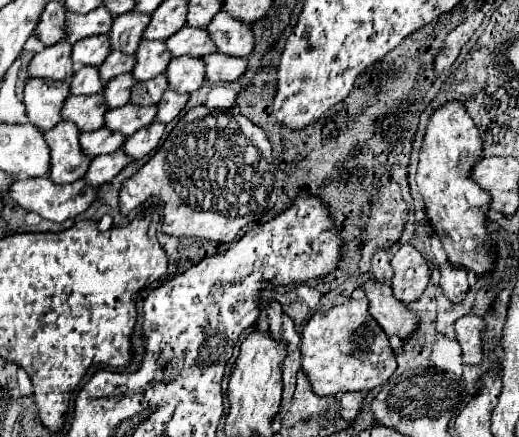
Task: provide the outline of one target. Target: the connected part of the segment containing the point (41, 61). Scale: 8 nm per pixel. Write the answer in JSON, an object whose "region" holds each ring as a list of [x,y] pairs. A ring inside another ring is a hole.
{"region":[[[59,41],[51,47],[45,47],[41,53],[35,53],[29,61],[27,73],[29,77],[39,79],[51,79],[51,81],[63,81],[73,75],[73,63],[69,61],[71,45],[65,45],[65,41]]]}

